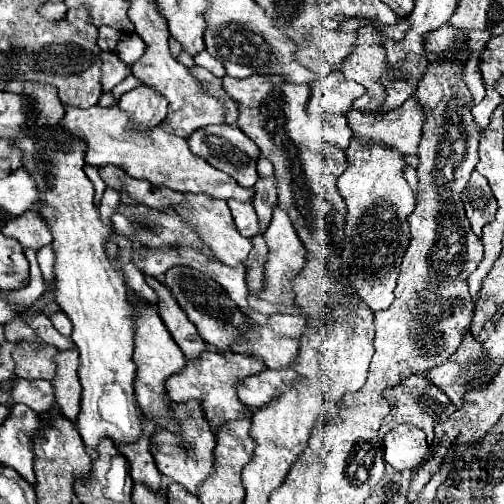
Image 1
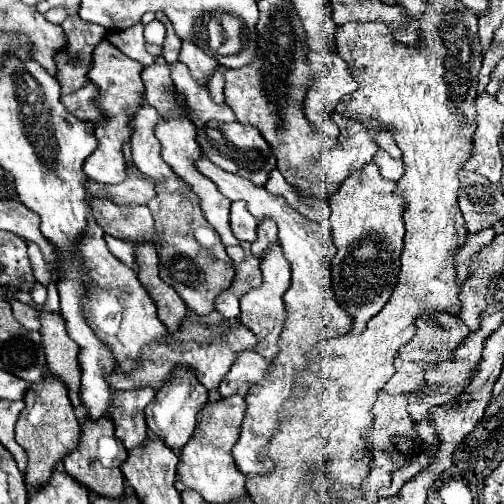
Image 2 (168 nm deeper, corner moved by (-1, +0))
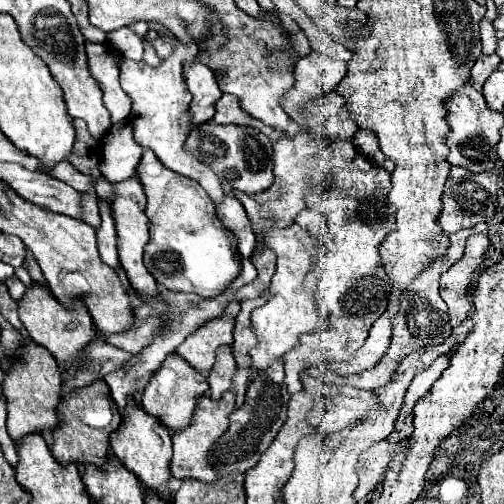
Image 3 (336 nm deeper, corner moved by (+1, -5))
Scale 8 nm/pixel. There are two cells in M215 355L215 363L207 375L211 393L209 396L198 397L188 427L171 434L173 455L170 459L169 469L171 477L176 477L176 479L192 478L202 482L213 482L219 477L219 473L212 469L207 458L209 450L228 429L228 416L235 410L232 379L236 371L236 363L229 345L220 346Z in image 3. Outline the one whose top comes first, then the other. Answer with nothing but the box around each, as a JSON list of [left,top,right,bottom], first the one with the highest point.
[[207,345,236,400],[170,390,235,482]]

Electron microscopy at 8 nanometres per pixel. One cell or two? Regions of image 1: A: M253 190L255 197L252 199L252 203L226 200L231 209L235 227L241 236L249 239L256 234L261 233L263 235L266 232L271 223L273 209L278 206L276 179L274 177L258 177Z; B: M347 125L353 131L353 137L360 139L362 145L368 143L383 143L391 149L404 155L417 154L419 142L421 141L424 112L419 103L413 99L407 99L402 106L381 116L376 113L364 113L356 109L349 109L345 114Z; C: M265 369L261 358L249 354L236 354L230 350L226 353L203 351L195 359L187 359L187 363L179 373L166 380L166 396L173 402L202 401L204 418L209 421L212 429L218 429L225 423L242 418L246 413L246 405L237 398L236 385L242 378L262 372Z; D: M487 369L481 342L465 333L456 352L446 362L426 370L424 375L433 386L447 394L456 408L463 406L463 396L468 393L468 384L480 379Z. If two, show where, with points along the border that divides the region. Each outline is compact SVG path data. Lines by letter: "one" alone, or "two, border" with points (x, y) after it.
A: two, border (252, 203), (257, 218), (260, 232)
B: one
C: one
D: one

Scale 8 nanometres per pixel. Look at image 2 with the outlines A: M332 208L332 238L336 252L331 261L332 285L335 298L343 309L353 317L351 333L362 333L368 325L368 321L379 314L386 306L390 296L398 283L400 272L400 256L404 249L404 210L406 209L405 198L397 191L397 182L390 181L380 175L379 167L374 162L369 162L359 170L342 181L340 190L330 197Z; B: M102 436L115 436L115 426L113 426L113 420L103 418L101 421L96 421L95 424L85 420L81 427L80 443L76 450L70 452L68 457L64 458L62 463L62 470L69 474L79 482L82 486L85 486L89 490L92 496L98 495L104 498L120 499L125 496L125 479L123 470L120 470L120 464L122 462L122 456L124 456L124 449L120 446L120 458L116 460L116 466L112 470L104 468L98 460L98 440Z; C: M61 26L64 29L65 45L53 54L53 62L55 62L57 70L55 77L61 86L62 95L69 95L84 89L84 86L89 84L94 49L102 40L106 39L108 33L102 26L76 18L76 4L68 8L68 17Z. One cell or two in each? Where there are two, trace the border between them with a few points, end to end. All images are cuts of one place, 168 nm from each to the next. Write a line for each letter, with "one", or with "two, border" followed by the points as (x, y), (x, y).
A: one
B: one
C: one

